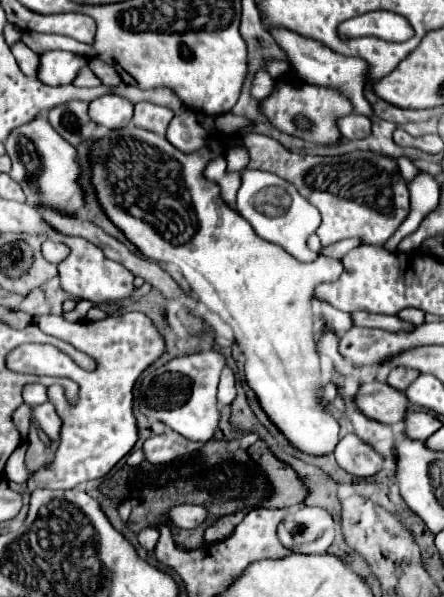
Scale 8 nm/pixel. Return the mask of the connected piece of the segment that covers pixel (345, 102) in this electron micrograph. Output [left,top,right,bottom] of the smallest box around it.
[259,80,353,144]

